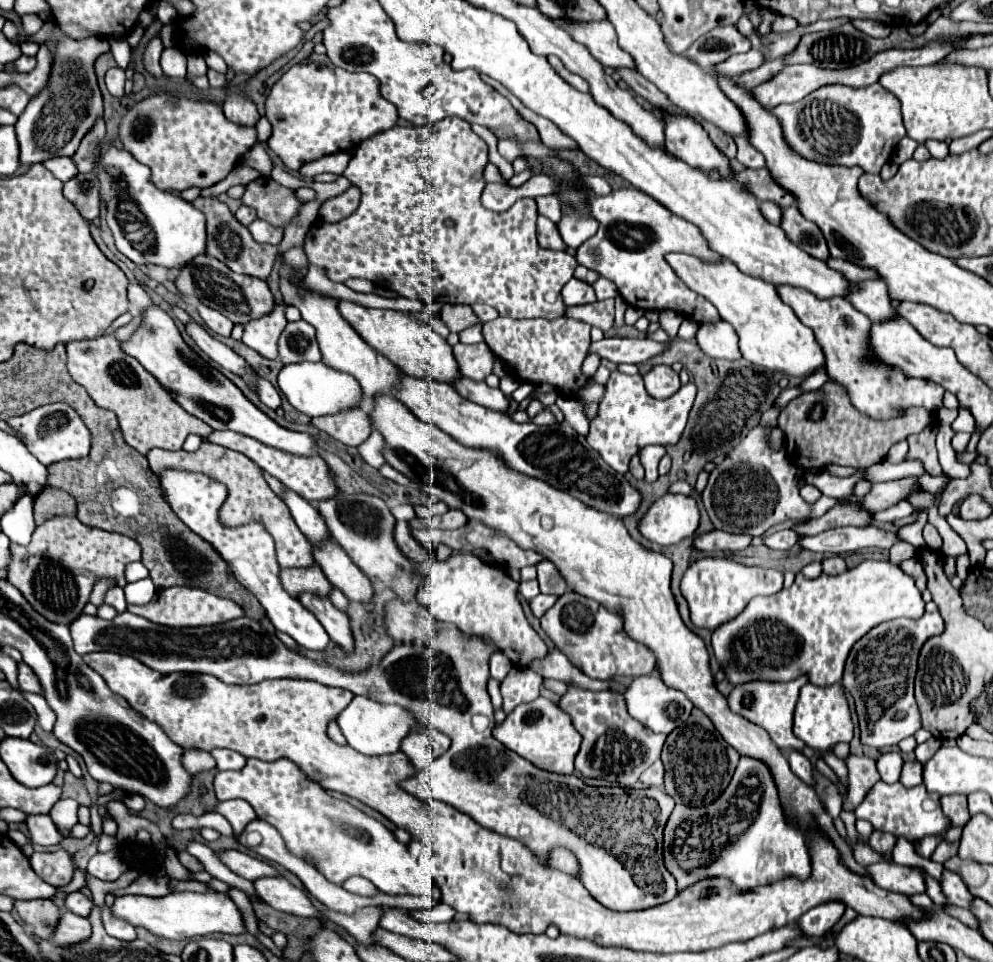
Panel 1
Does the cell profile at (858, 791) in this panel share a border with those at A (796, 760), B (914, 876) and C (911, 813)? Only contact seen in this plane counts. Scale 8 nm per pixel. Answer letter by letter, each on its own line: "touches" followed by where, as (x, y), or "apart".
A: apart
B: apart
C: touches (866, 796)

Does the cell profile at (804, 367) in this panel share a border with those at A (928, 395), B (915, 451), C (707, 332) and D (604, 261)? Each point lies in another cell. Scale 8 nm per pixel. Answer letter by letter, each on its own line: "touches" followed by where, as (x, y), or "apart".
A: touches (802, 323)
B: apart
C: touches (735, 332)
D: touches (685, 283)

